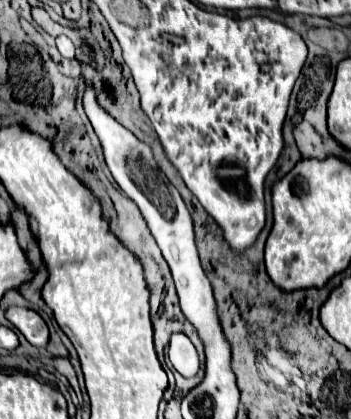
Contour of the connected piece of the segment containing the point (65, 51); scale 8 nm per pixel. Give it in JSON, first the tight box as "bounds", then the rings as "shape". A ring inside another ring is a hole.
{"bounds":[56,36,74,58],"shape":[[[58,36],[56,38],[56,48],[64,58],[74,58],[74,44],[70,42],[70,38],[66,36]]]}

